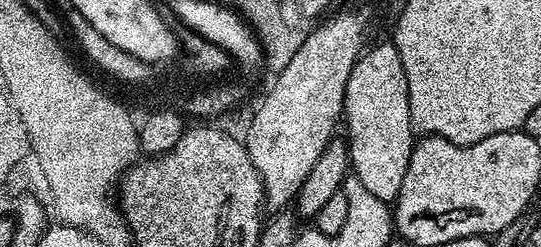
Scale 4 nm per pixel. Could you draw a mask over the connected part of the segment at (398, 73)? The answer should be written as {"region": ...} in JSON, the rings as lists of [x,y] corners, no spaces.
{"region":[[[385,41],[374,47],[369,46],[356,60],[354,69],[346,83],[344,98],[344,126],[346,141],[349,145],[349,162],[354,177],[362,181],[368,193],[387,203],[395,202],[401,191],[402,180],[409,169],[410,157],[415,147],[416,135],[410,117],[409,86],[406,82],[406,71],[402,66],[396,44]]]}

